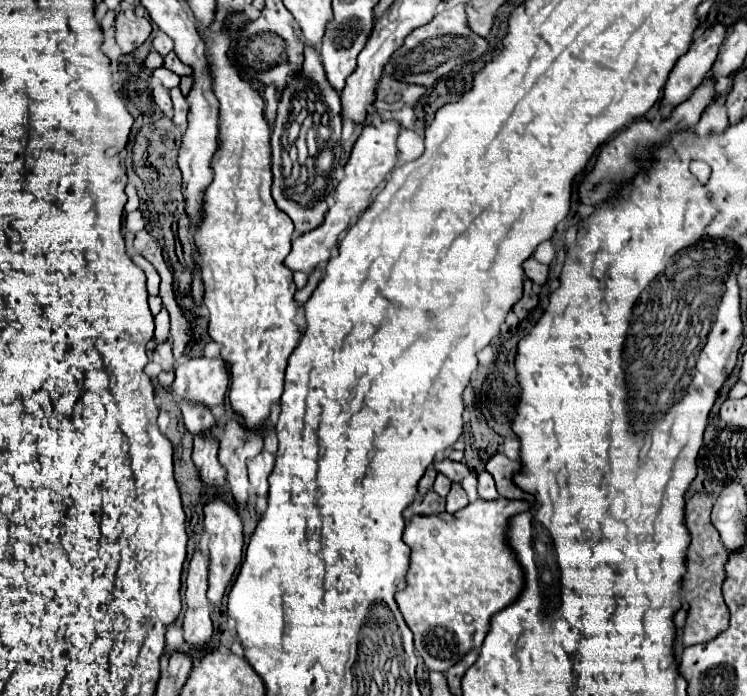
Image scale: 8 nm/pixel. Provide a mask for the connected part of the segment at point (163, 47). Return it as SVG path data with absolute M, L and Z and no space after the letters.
M159 32L153 40L153 50L157 50L161 56L167 56L173 50L173 40L167 34Z

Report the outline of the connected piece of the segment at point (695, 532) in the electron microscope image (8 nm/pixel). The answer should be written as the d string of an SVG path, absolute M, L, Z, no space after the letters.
M695 494L691 500L687 500L687 508L685 508L685 522L691 532L691 546L689 546L689 558L687 558L687 576L691 578L683 580L683 594L691 606L687 624L683 628L685 646L711 642L721 632L725 632L729 624L729 608L723 602L723 594L721 594L721 586L725 582L725 564L729 556L717 536L717 530L709 520L711 506L713 504L707 494Z

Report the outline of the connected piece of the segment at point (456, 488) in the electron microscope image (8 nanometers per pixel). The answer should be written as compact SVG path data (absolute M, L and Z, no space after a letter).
M453 482L453 484L451 484L451 490L449 490L449 494L447 494L447 512L453 514L453 512L465 508L467 504L469 504L469 500L467 500L465 490L461 488L461 484Z

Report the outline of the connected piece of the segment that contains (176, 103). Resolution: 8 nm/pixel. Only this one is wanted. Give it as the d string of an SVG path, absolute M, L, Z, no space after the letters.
M173 88L173 90L171 90L171 98L173 98L173 108L175 108L175 118L173 118L173 122L175 122L177 126L185 126L185 124L187 124L187 114L189 114L187 98L181 94L179 88Z

